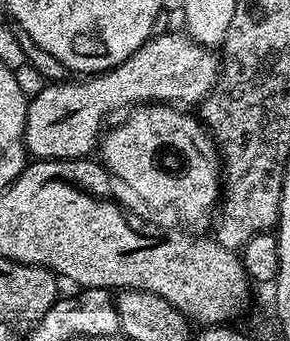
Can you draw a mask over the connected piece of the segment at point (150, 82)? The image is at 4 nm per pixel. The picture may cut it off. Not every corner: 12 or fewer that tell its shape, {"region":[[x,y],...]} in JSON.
{"region":[[154,34],[112,71],[32,96],[26,152],[92,156],[105,118],[200,104],[218,56]]}

